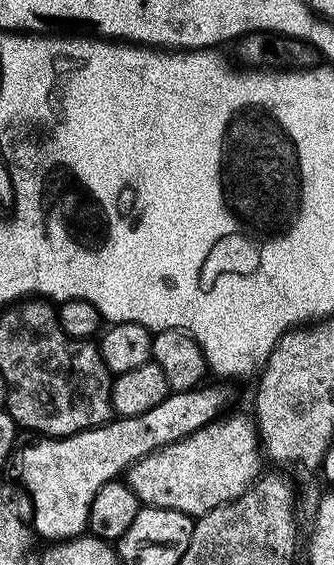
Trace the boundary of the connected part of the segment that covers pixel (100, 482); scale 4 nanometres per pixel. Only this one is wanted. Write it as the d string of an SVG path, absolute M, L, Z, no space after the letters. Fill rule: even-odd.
M200 384L194 389L170 392L165 400L136 417L115 417L96 429L86 429L71 437L35 439L32 445L18 450L19 477L31 496L31 517L36 534L48 542L65 541L80 536L88 528L87 520L93 499L101 487L122 478L131 464L193 431L208 425L224 412L231 401L226 384Z

